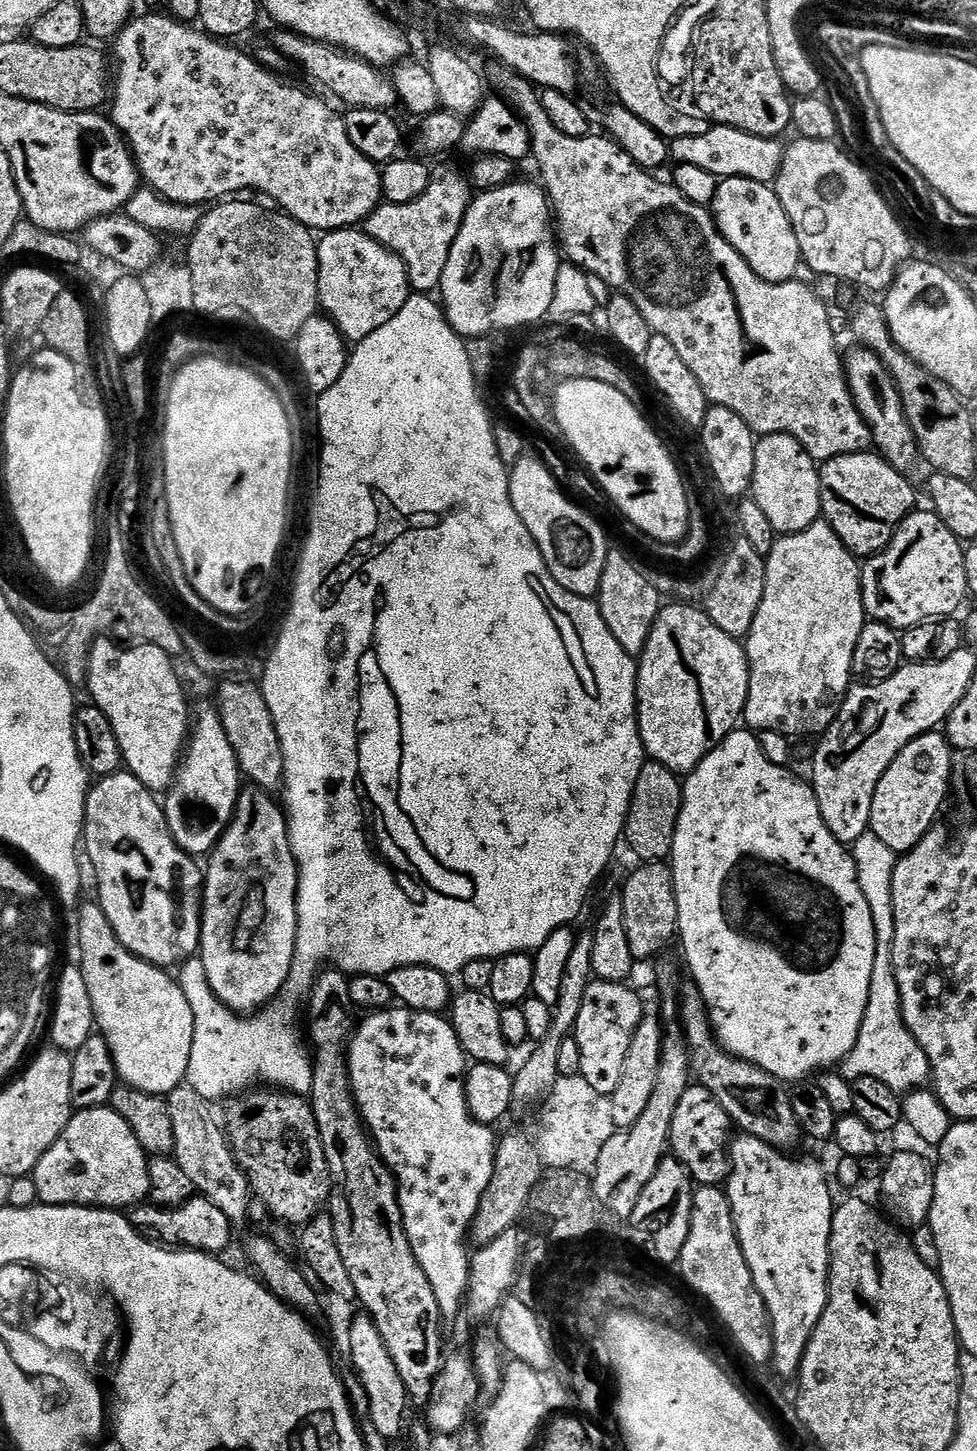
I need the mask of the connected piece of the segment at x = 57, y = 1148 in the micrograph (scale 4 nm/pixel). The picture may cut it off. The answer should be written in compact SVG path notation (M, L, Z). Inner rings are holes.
M110 1106L102 1108L81 1108L62 1130L58 1142L42 1154L38 1166L31 1177L36 1183L36 1195L41 1204L87 1204L89 1208L115 1208L128 1210L149 1199L150 1174L148 1163L150 1157L142 1150L134 1130Z

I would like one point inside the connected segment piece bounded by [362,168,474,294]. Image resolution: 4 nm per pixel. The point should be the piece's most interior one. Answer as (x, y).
(421, 234)

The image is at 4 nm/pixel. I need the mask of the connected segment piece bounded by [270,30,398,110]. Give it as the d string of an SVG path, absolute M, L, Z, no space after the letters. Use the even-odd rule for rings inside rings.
M276 30L272 36L271 51L277 52L285 61L293 60L316 84L321 84L328 92L333 92L349 109L369 108L370 110L392 110L397 107L396 87L381 69L368 64L356 56L339 51L332 44L323 44L317 40L306 40L297 32Z

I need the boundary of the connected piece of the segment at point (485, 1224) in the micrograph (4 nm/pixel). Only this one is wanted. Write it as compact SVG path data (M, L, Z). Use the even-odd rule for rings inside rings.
M516 1132L513 1136L502 1136L499 1139L496 1146L494 1174L490 1178L490 1186L478 1206L478 1214L472 1223L477 1245L483 1246L494 1242L506 1230L517 1227L516 1219L529 1207L532 1193L536 1191L543 1173L539 1145L526 1133Z

